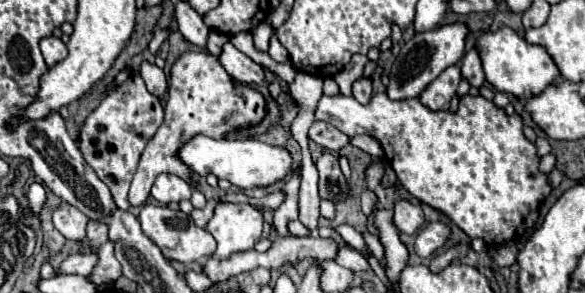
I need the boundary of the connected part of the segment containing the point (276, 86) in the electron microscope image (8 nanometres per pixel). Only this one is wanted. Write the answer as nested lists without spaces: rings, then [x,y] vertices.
[[[263,68],[265,77],[269,81],[269,94],[272,98],[276,98],[282,92],[280,79],[270,72],[267,68]]]

